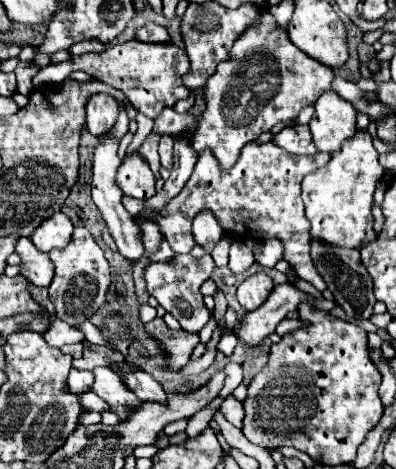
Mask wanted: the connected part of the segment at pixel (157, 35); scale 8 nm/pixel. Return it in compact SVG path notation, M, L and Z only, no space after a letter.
M146 23L144 27L140 27L136 31L136 39L146 43L168 43L170 41L170 33L166 27L156 25L156 23Z

